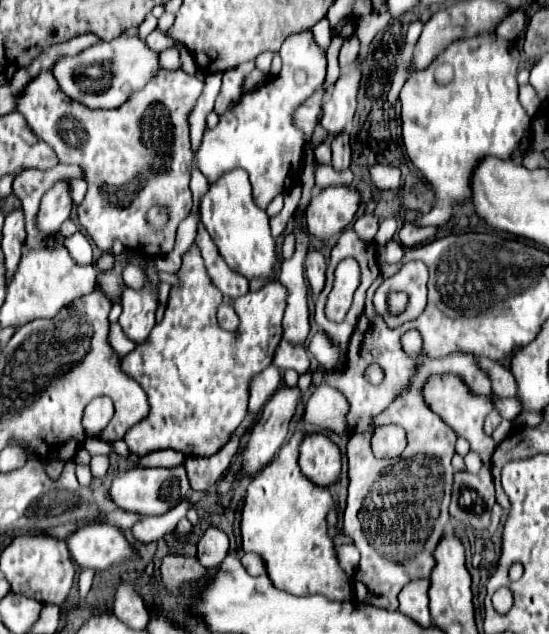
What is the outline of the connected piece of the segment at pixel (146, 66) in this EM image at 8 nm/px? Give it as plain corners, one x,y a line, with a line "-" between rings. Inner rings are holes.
120,36
118,40
112,42
98,42
84,52
80,52
76,58
72,56
60,56
50,72
54,74
60,90
68,94
72,100
96,110
106,110
106,108
118,108
122,102
128,100
132,90
142,88
146,80
160,68
158,64
158,54
146,48
142,40
136,36
126,38

